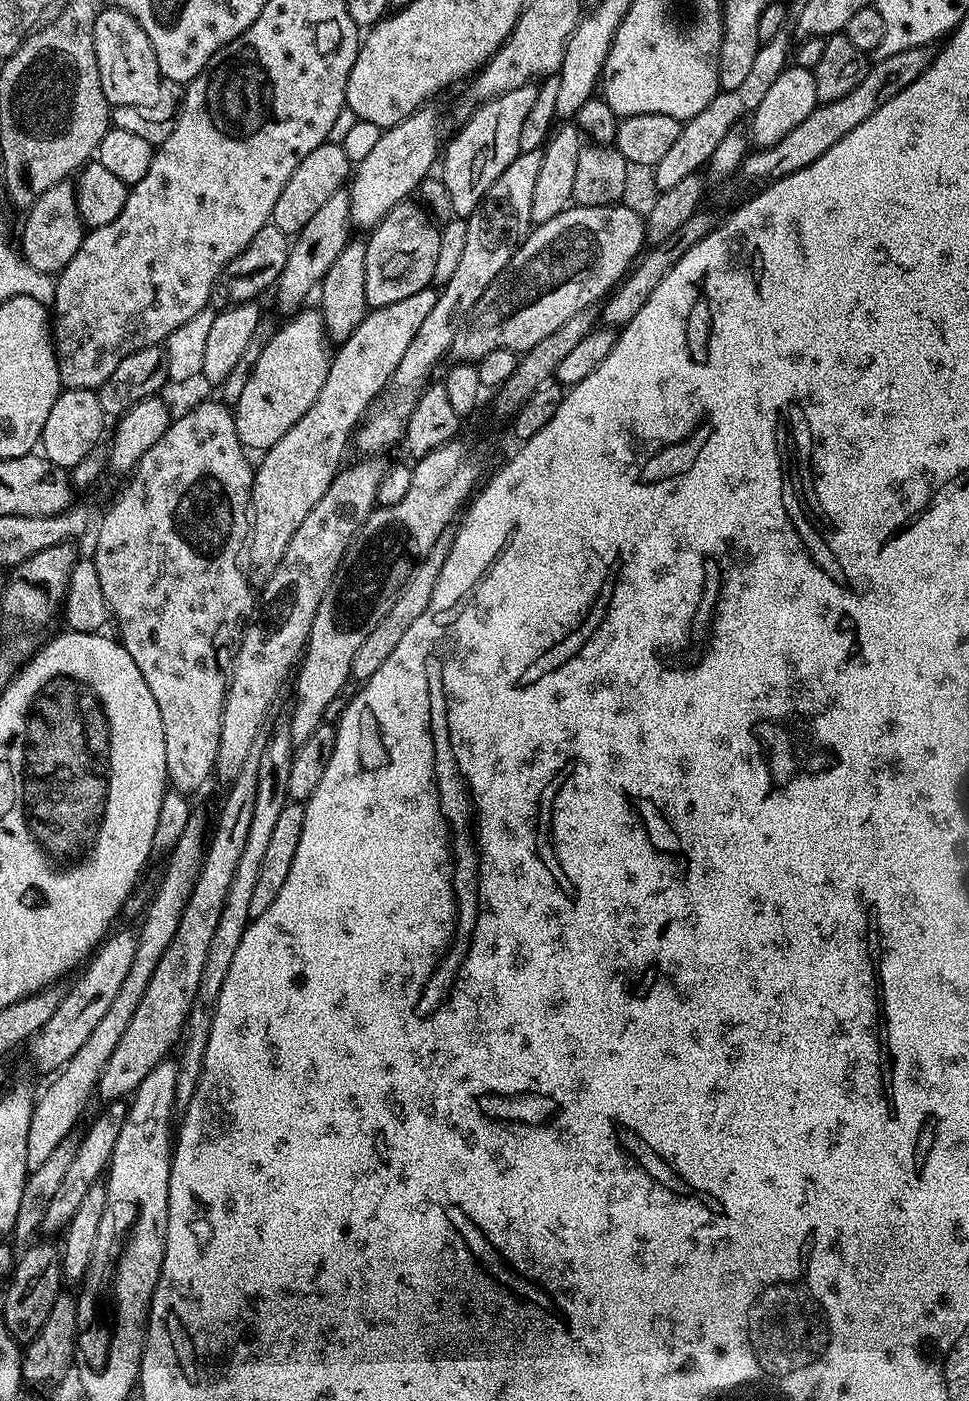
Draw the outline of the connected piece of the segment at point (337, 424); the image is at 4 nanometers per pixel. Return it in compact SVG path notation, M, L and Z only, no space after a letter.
M433 287L423 288L410 298L369 309L362 322L335 349L328 365L326 382L318 390L318 398L274 442L272 448L263 453L264 461L257 463L252 477L252 503L250 505L250 539L246 544L246 568L253 585L263 586L278 570L294 530L302 526L306 514L318 506L318 498L330 490L330 482L342 468L340 459L350 448L350 437L363 421L388 379L398 370L414 334L433 310L439 293Z

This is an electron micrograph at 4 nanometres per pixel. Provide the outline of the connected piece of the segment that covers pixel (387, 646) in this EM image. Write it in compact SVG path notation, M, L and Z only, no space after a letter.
M440 535L423 560L413 568L412 573L406 578L402 590L396 595L394 606L390 606L390 610L386 610L386 618L382 618L382 622L378 622L378 626L374 626L374 630L370 630L366 642L362 642L360 649L355 652L351 675L353 681L363 682L371 678L382 667L382 662L386 662L386 658L390 658L390 653L397 648L398 641L404 637L406 630L410 630L410 626L414 626L414 618L420 617L422 610L426 610L430 606L430 594L434 594L434 586L438 586L438 574L442 574L442 562L446 562L446 554L451 545L451 535Z

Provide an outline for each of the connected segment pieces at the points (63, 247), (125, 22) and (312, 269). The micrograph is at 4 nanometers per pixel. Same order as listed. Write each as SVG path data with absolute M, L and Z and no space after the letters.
M71 183L55 184L46 190L46 194L34 201L27 209L24 220L24 233L20 236L19 251L24 263L34 270L58 274L78 254L78 246L86 235L86 225L80 218L76 205L76 189Z
M107 6L97 11L94 22L94 54L98 58L102 94L106 94L109 105L146 106L160 97L162 77L154 46L150 46L146 30L142 30L140 23L129 12Z
M342 187L334 194L330 194L330 199L314 213L314 218L310 218L310 222L306 222L306 226L302 226L302 230L295 233L288 250L286 266L274 288L277 306L288 312L284 314L295 314L307 305L304 303L307 302L308 295L314 292L324 279L326 270L330 270L334 258L342 254L344 245L348 243L348 228L350 229L351 221L350 191L347 187Z

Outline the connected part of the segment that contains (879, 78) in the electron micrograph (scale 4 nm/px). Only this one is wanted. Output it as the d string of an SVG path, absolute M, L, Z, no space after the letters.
M925 46L901 50L899 54L890 54L890 58L875 61L869 67L866 78L862 78L862 82L858 82L858 86L854 86L854 90L850 90L846 98L817 106L806 118L806 122L798 122L798 126L794 126L794 130L790 130L790 134L786 134L782 142L769 148L749 151L743 162L742 175L748 180L771 182L810 166L819 156L826 154L830 146L846 138L846 134L850 134L854 126L862 126L862 122L866 122L866 118L870 118L874 110L886 106L890 98L902 94L902 90L906 90L910 82L914 82L930 67L933 55L933 49Z

